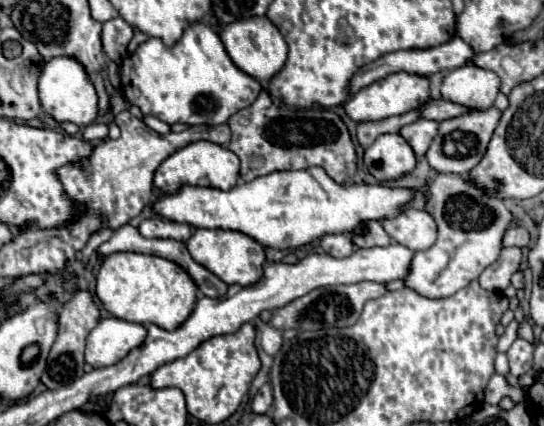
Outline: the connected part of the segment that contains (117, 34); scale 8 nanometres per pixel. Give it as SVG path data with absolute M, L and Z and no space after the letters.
M110 19L104 23L102 27L102 45L104 45L104 53L114 61L114 63L122 63L122 59L126 57L126 49L128 43L134 37L134 29L122 19Z

